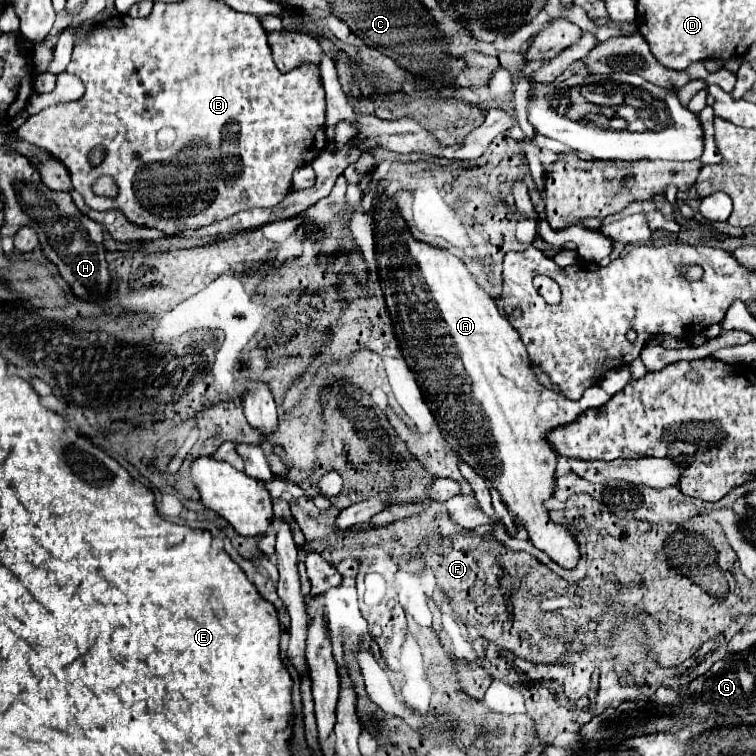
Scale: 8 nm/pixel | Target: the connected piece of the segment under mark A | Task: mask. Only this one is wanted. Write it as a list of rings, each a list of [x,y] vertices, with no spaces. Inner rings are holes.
[[[384,195],[384,201],[386,213],[382,219],[376,219],[374,225],[376,261],[380,267],[378,275],[402,353],[416,377],[418,387],[426,395],[426,403],[438,421],[442,435],[464,461],[468,461],[486,481],[490,481],[500,491],[510,515],[518,517],[520,525],[528,531],[530,541],[538,549],[542,549],[560,567],[576,567],[580,551],[574,537],[564,527],[550,523],[548,511],[542,507],[542,503],[550,499],[554,491],[556,471],[556,453],[546,443],[546,433],[558,425],[574,421],[588,409],[606,405],[606,401],[610,401],[610,395],[600,385],[594,385],[586,389],[578,401],[570,401],[560,393],[542,387],[534,379],[528,353],[518,331],[498,311],[496,301],[478,285],[464,261],[452,255],[448,249],[414,239],[396,205],[396,199]]]

